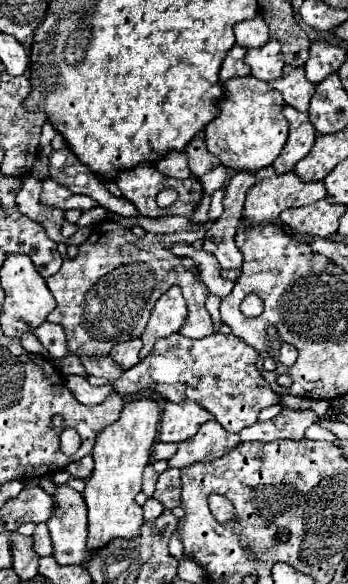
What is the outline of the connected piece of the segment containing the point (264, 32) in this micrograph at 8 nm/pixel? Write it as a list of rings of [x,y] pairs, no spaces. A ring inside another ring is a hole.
[[[255,16],[253,20],[243,20],[235,26],[235,38],[237,38],[237,46],[245,50],[257,50],[267,44],[269,28],[261,16]]]

